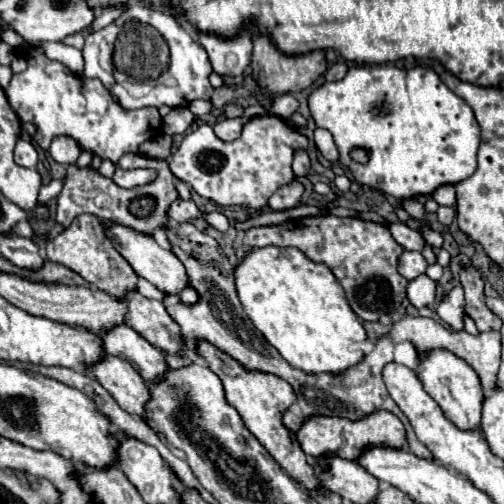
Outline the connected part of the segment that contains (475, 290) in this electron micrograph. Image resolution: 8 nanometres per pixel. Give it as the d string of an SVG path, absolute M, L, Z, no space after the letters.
M468 266L460 272L460 284L464 288L464 310L476 322L478 330L480 332L486 332L492 328L500 330L500 320L496 320L496 316L492 316L492 312L488 312L488 308L484 308L482 274L474 266Z

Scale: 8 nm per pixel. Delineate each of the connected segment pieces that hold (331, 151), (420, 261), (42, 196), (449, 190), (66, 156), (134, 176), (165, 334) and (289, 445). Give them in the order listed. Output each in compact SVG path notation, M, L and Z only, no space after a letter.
M316 128L314 132L314 142L318 146L318 150L322 152L324 158L328 158L330 162L336 162L338 160L338 152L336 152L336 144L332 140L332 134L324 128Z
M404 250L400 260L398 260L398 272L406 278L406 280L414 280L416 276L424 274L428 268L424 256L420 252L410 252L410 250Z
M51 180L48 184L42 185L38 195L38 201L46 203L57 198L63 188L64 180Z
M450 184L440 186L440 188L432 194L432 198L434 198L440 206L450 206L450 208L454 208L454 204L456 204L456 192L454 192L454 186L450 186Z
M56 136L50 144L50 154L60 164L72 164L80 156L80 144L70 136Z
M116 168L112 180L120 188L134 188L134 186L152 182L154 178L156 178L156 172L152 172L152 170L120 170L120 168Z
M128 290L120 298L128 304L128 312L124 316L124 324L144 336L150 344L170 354L178 352L178 344L182 342L178 324L164 312L160 300L150 300L142 296L138 290Z
M198 340L198 342L196 342L196 350L198 350L198 354L206 360L208 368L210 368L212 372L216 372L216 376L222 380L224 390L226 390L226 400L228 400L228 404L232 404L232 406L240 412L240 416L242 416L246 428L260 440L260 444L270 452L270 456L272 456L272 458L288 472L288 476L294 478L302 488L306 488L306 490L318 488L318 480L314 478L312 466L306 462L306 454L302 452L302 448L300 448L296 436L294 436L292 432L288 432L288 428L284 428L284 424L282 424L282 420L280 420L282 412L284 412L290 404L296 402L296 396L294 396L294 392L292 392L292 386L290 386L286 380L282 380L282 378L278 378L278 376L274 376L274 374L256 372L256 370L244 368L238 360L230 358L226 352L218 350L216 346L212 346L212 344L206 342L206 340Z

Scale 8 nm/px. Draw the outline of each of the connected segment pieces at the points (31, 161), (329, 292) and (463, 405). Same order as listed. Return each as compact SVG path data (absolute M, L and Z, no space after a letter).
M18 140L16 144L16 150L14 150L14 160L16 164L20 166L26 166L26 168L34 168L38 164L38 152L34 148L34 144L30 144L28 140Z
M250 248L234 268L234 280L240 304L250 318L250 322L262 332L262 336L280 352L288 364L300 368L304 372L344 372L352 364L358 364L364 358L362 342L366 340L366 332L358 316L352 312L346 294L332 274L332 270L320 262L310 260L298 248Z
M444 348L428 350L424 356L420 356L416 374L424 390L440 404L448 420L452 420L458 428L464 430L480 426L480 400L484 400L484 392L480 388L480 380L476 380L476 372L468 368L468 364L464 364L462 358Z

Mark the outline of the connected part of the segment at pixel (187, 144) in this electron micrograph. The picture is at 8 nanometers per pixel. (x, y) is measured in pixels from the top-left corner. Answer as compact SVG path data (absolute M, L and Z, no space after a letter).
M266 114L252 118L234 142L220 140L212 126L202 124L196 132L184 136L178 152L172 154L168 164L176 178L184 180L200 196L212 202L220 206L248 206L260 210L280 186L296 178L292 172L292 158L296 148L306 146L306 136L298 134L278 116Z

